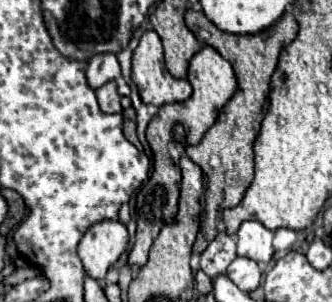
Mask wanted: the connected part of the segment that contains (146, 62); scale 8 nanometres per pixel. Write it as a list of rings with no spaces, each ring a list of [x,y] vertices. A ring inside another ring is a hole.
[[[147,30],[133,52],[133,82],[145,104],[163,106],[183,102],[191,96],[187,80],[177,80],[165,70],[163,46],[157,32]]]

